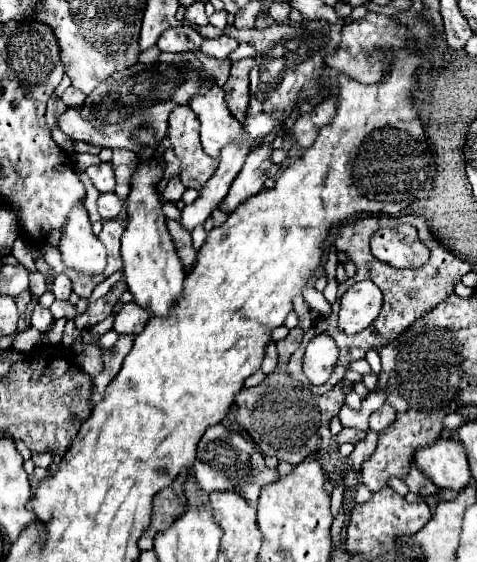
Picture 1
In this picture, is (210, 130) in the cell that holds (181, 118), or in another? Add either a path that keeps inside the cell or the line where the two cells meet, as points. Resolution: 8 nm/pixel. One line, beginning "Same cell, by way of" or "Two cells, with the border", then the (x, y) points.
Two cells, with the border (190, 105), (192, 113), (195, 113), (196, 117), (200, 120), (200, 145), (203, 147), (204, 153), (208, 157), (219, 160)

